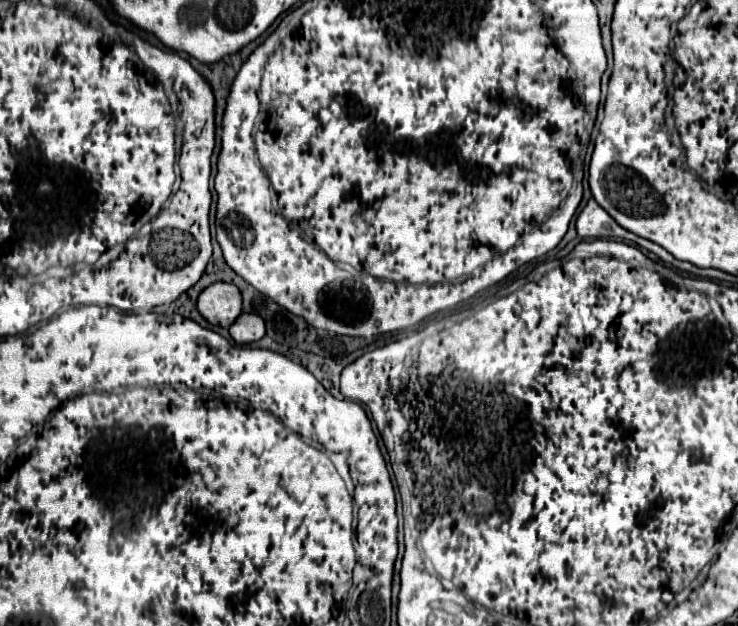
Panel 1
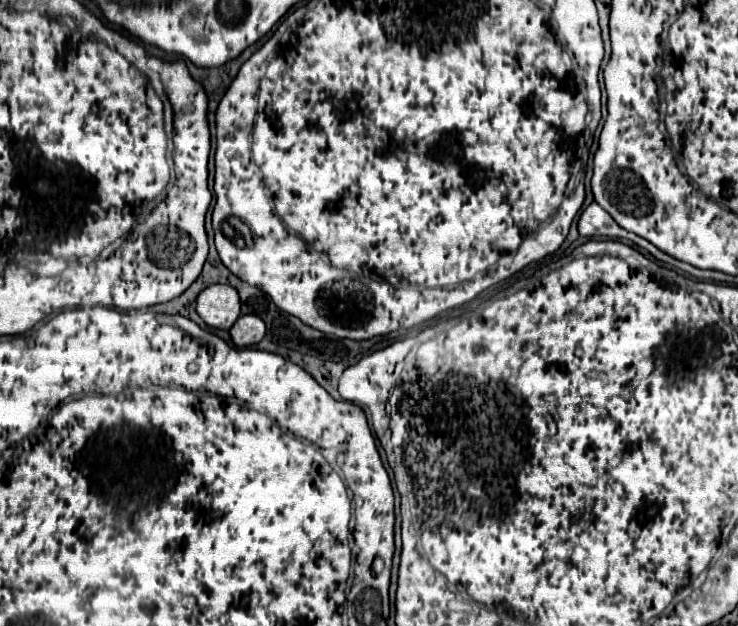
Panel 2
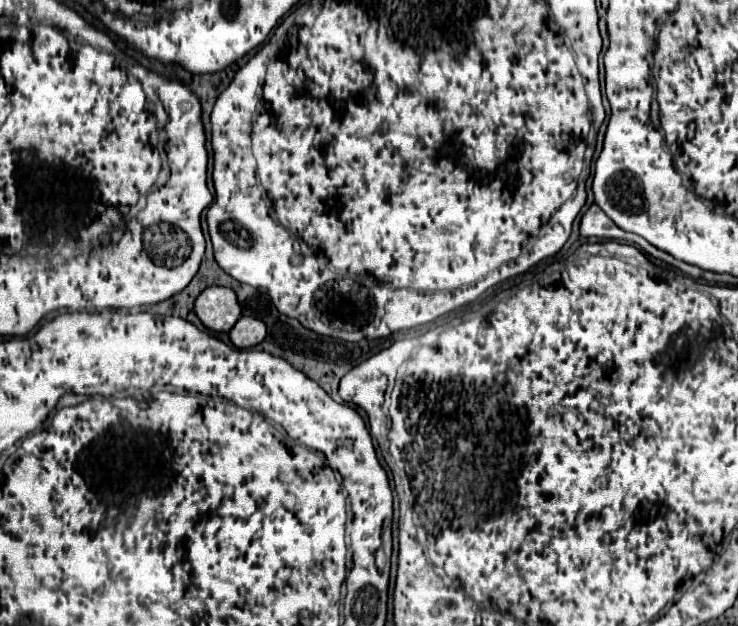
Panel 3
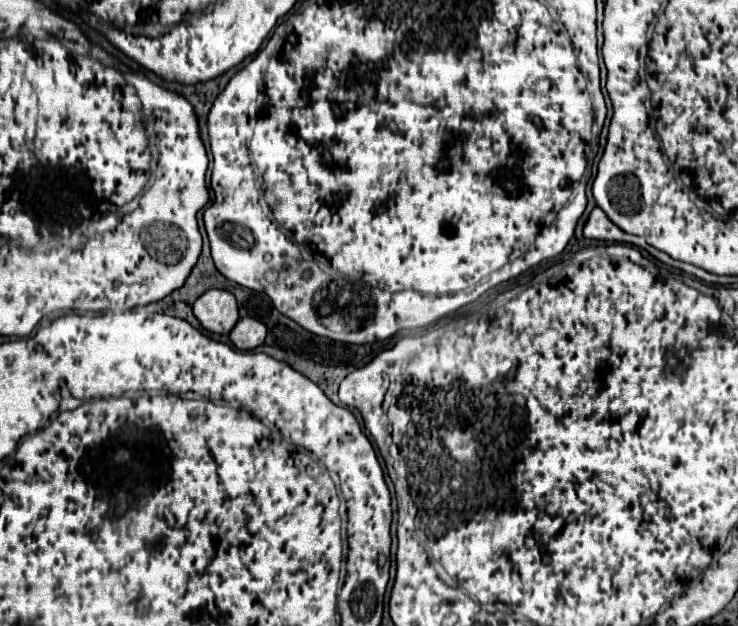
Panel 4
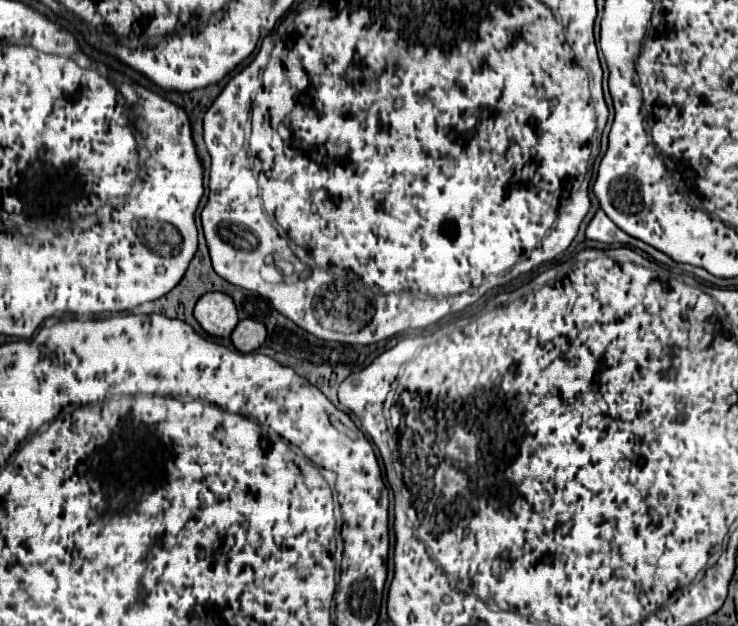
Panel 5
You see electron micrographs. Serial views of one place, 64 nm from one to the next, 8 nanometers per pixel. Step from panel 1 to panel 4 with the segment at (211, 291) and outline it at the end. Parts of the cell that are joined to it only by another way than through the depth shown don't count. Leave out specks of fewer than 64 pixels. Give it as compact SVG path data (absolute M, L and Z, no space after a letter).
M208 290L194 302L194 316L204 330L228 334L238 322L236 298L228 290Z

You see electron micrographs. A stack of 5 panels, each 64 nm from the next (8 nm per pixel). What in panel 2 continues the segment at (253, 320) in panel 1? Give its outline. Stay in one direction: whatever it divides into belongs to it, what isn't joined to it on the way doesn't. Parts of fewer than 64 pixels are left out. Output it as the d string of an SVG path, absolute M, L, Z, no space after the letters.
M240 316L236 320L236 324L230 328L230 336L232 336L232 342L238 346L238 348L246 348L246 346L254 346L258 344L266 334L266 326L264 322L258 318L258 316Z

